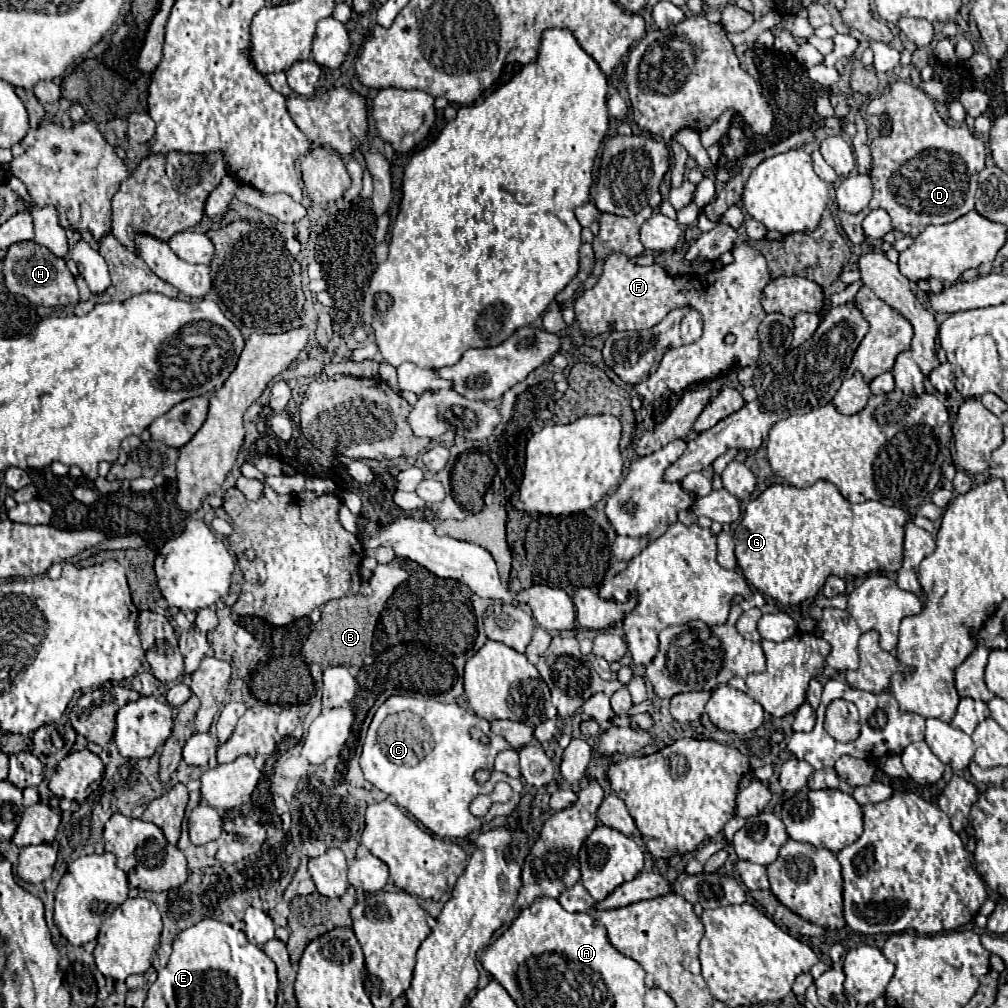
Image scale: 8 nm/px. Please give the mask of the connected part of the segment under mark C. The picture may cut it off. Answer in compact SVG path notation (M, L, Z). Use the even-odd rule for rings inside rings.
M470 648L452 660L457 671L454 684L448 692L434 696L438 700L422 694L390 696L376 710L360 756L360 766L368 782L372 782L378 790L386 792L388 796L392 796L392 800L400 808L404 808L416 820L420 820L432 834L450 840L464 838L476 828L490 822L492 818L510 814L518 806L522 792L522 784L518 778L510 778L494 770L496 754L500 750L510 748L510 744L502 736L490 732L488 720L476 716L474 712L468 712L458 704L442 704L442 702L454 702L464 692L462 678L458 676L462 677L467 660L475 654L474 649ZM472 726L480 728L488 736L488 744L474 740L470 736ZM478 770L490 770L492 772L490 780L478 784L474 780L474 774ZM500 780L512 786L512 798L504 804L492 804L484 818L476 818L474 814L470 814L468 810L470 802L480 794L492 794L494 786Z

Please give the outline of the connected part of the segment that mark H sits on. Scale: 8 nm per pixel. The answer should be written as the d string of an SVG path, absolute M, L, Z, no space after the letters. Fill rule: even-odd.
M16 242L8 248L4 258L4 282L12 294L26 296L32 304L38 306L78 304L78 286L66 268L66 262L36 242Z

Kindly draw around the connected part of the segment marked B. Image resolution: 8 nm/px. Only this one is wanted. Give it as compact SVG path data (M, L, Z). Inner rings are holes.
M384 564L376 566L372 574L372 596L348 596L340 600L330 600L322 608L322 618L312 628L306 644L302 646L302 656L306 662L316 662L322 668L328 666L362 666L362 660L372 652L372 642L376 622L380 612L386 606L386 600L392 596L398 584L408 578L408 572L402 570L398 564Z

